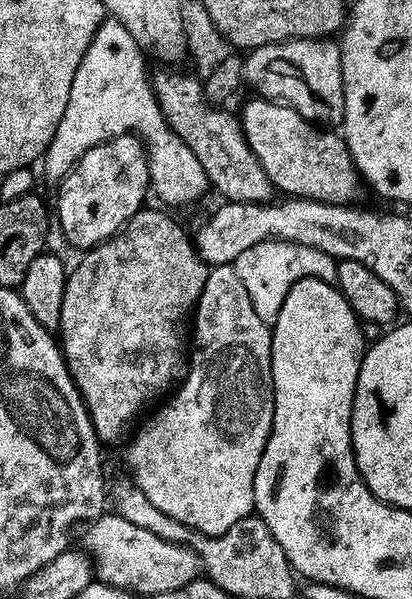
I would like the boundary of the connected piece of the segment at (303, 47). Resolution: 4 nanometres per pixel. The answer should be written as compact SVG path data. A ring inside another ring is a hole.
M318 38L315 40L285 40L282 44L268 44L252 49L244 57L245 84L253 87L258 97L288 104L303 118L312 120L318 126L337 126L345 118L345 94L343 92L343 66L341 46L336 39Z

